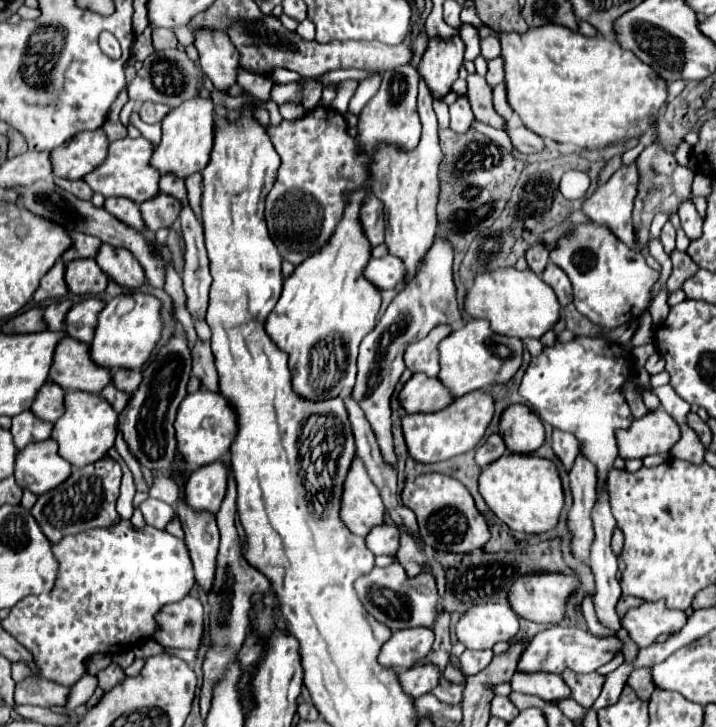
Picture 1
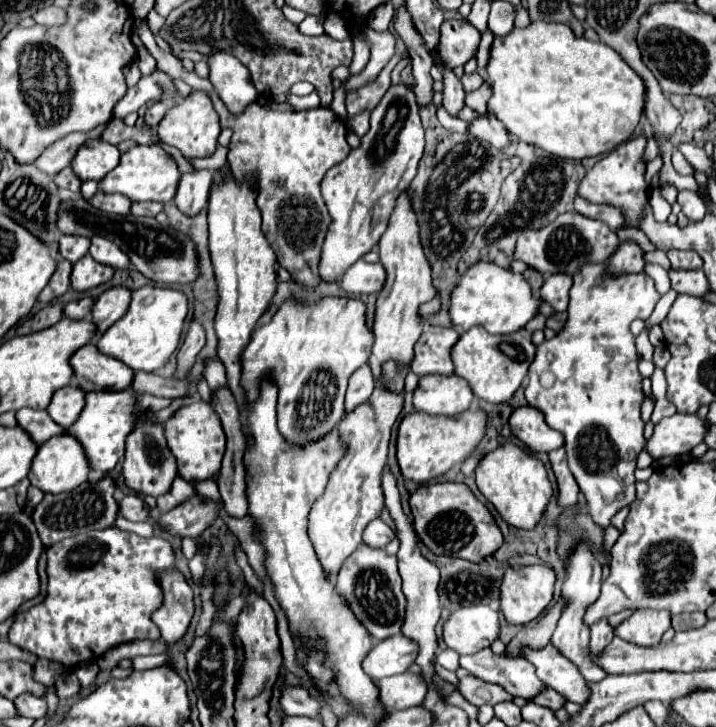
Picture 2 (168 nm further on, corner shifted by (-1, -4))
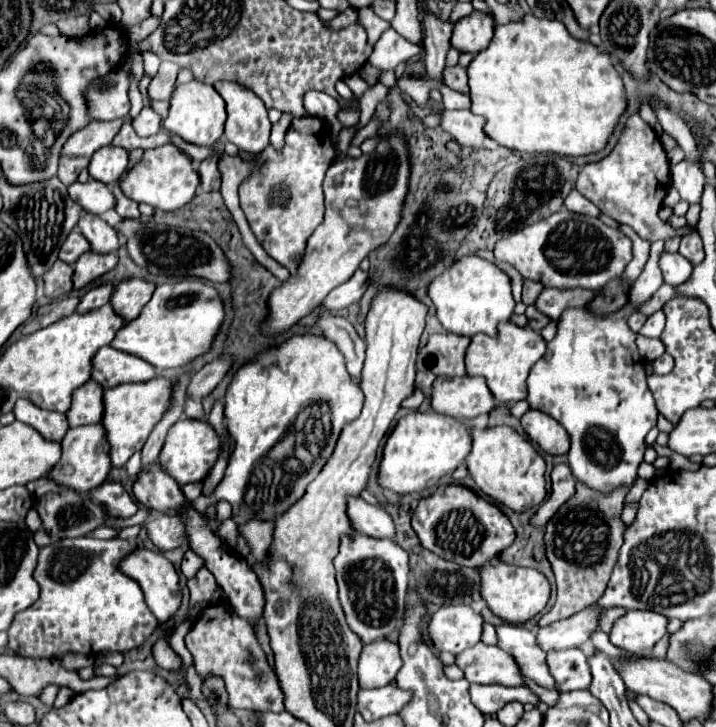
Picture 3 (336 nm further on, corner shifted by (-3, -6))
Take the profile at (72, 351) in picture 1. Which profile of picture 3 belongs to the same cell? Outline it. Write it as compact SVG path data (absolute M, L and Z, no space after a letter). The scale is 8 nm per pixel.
M104 346L96 352L94 360L92 360L92 380L100 382L102 388L114 388L122 382L148 382L156 376L156 370L146 364L144 360L136 358L136 356L130 356L126 352L120 352L120 350L114 350L110 346Z

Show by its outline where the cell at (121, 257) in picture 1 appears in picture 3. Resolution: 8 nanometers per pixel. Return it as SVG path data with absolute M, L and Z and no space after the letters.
M88 214L78 222L78 226L82 228L82 234L86 236L86 240L90 242L90 246L96 254L118 252L120 244L118 244L116 230L110 224L106 224L102 218Z

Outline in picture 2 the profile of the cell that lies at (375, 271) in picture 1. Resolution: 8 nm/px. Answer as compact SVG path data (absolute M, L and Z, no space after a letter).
M356 262L340 280L340 288L346 294L378 294L384 286L384 268L380 264Z

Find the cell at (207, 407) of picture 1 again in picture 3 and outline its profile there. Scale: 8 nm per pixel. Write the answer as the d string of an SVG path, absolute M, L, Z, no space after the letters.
M182 418L170 428L170 432L166 436L164 448L160 452L160 464L182 486L188 482L204 480L208 476L208 472L212 470L212 466L218 462L220 452L222 452L222 438L218 436L218 432L214 430L212 424L208 424L206 420Z

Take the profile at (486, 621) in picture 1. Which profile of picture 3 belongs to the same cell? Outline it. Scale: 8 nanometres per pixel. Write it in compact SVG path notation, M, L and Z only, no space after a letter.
M446 606L446 608L440 608L436 614L432 614L428 632L430 632L430 640L434 642L434 648L438 652L446 650L446 652L452 652L452 654L460 654L466 648L472 648L474 644L480 642L482 624L484 624L482 614L472 610L470 606Z

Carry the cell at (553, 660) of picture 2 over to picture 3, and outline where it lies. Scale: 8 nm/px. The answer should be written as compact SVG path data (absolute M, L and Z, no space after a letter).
M502 624L496 628L496 634L498 634L498 646L516 658L526 678L534 680L538 686L546 690L556 690L554 678L546 668L546 652L538 648L532 630L524 630L512 624Z

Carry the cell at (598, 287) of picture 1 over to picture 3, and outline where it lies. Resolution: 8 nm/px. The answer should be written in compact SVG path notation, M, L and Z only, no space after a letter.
M628 302L624 304L618 312L612 312L610 316L598 316L596 312L590 312L590 304L584 304L582 308L566 308L568 312L564 312L558 320L558 334L552 342L548 342L548 350L544 354L542 360L538 360L534 364L534 368L530 370L530 376L528 376L528 404L530 408L536 408L536 410L542 410L542 412L548 412L552 418L556 418L564 430L570 434L570 440L572 440L572 446L570 446L570 452L568 452L568 464L572 468L572 474L578 482L586 484L588 488L594 488L602 494L610 494L614 492L614 488L620 488L620 486L626 486L626 488L632 488L636 478L638 478L638 466L644 462L644 452L646 452L646 444L644 444L644 438L648 434L648 430L656 424L656 416L658 416L658 410L656 410L656 404L654 404L654 398L652 398L652 392L646 384L646 372L644 372L644 360L640 358L638 354L638 346L636 346L636 334L630 330L628 326L628 316L632 312L636 312L638 308Z

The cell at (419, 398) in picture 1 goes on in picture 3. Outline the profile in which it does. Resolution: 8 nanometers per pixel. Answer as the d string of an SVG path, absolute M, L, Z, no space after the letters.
M438 376L432 384L432 410L454 418L476 418L494 408L494 396L482 378L444 378Z

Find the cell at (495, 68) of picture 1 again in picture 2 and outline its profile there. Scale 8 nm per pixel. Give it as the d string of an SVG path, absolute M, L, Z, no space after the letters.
M484 84L476 92L466 94L466 106L478 114L486 112L486 102L488 102L488 86L484 86Z

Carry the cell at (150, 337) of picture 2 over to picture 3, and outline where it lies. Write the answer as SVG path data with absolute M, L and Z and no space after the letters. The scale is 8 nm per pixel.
M200 278L166 282L156 286L150 302L142 308L140 316L126 322L116 332L110 346L146 360L156 370L178 368L210 350L212 338L218 332L222 318L222 300L208 282L200 282Z

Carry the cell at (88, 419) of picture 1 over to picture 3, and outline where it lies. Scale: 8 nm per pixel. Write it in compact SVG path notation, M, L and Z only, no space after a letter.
M154 378L140 384L120 384L116 388L104 390L104 414L102 414L102 428L106 432L106 440L110 444L110 460L114 468L120 468L128 462L128 458L142 448L148 434L152 432L154 424L162 418L164 410L170 402L170 390L174 380L168 378Z

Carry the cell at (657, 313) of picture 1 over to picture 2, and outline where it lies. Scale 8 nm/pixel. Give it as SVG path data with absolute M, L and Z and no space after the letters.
M646 264L646 266L644 266L644 274L654 280L654 286L656 286L656 290L658 290L660 294L666 294L666 292L670 290L668 272L666 272L662 266L658 266L658 264Z

